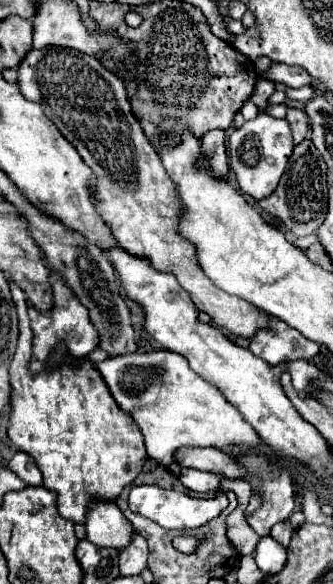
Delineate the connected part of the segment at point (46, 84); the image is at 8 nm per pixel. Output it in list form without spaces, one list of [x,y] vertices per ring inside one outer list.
[[[63,47],[31,49],[19,65],[19,89],[43,107],[45,115],[57,125],[67,141],[79,151],[81,159],[97,177],[95,205],[105,223],[113,229],[119,245],[145,257],[153,269],[171,273],[179,285],[191,293],[199,311],[205,311],[213,323],[235,337],[253,339],[259,329],[269,327],[269,315],[255,305],[217,289],[199,269],[193,243],[179,237],[179,217],[183,213],[177,185],[165,173],[159,153],[145,137],[137,117],[131,111],[125,83],[107,71],[95,57]]]

